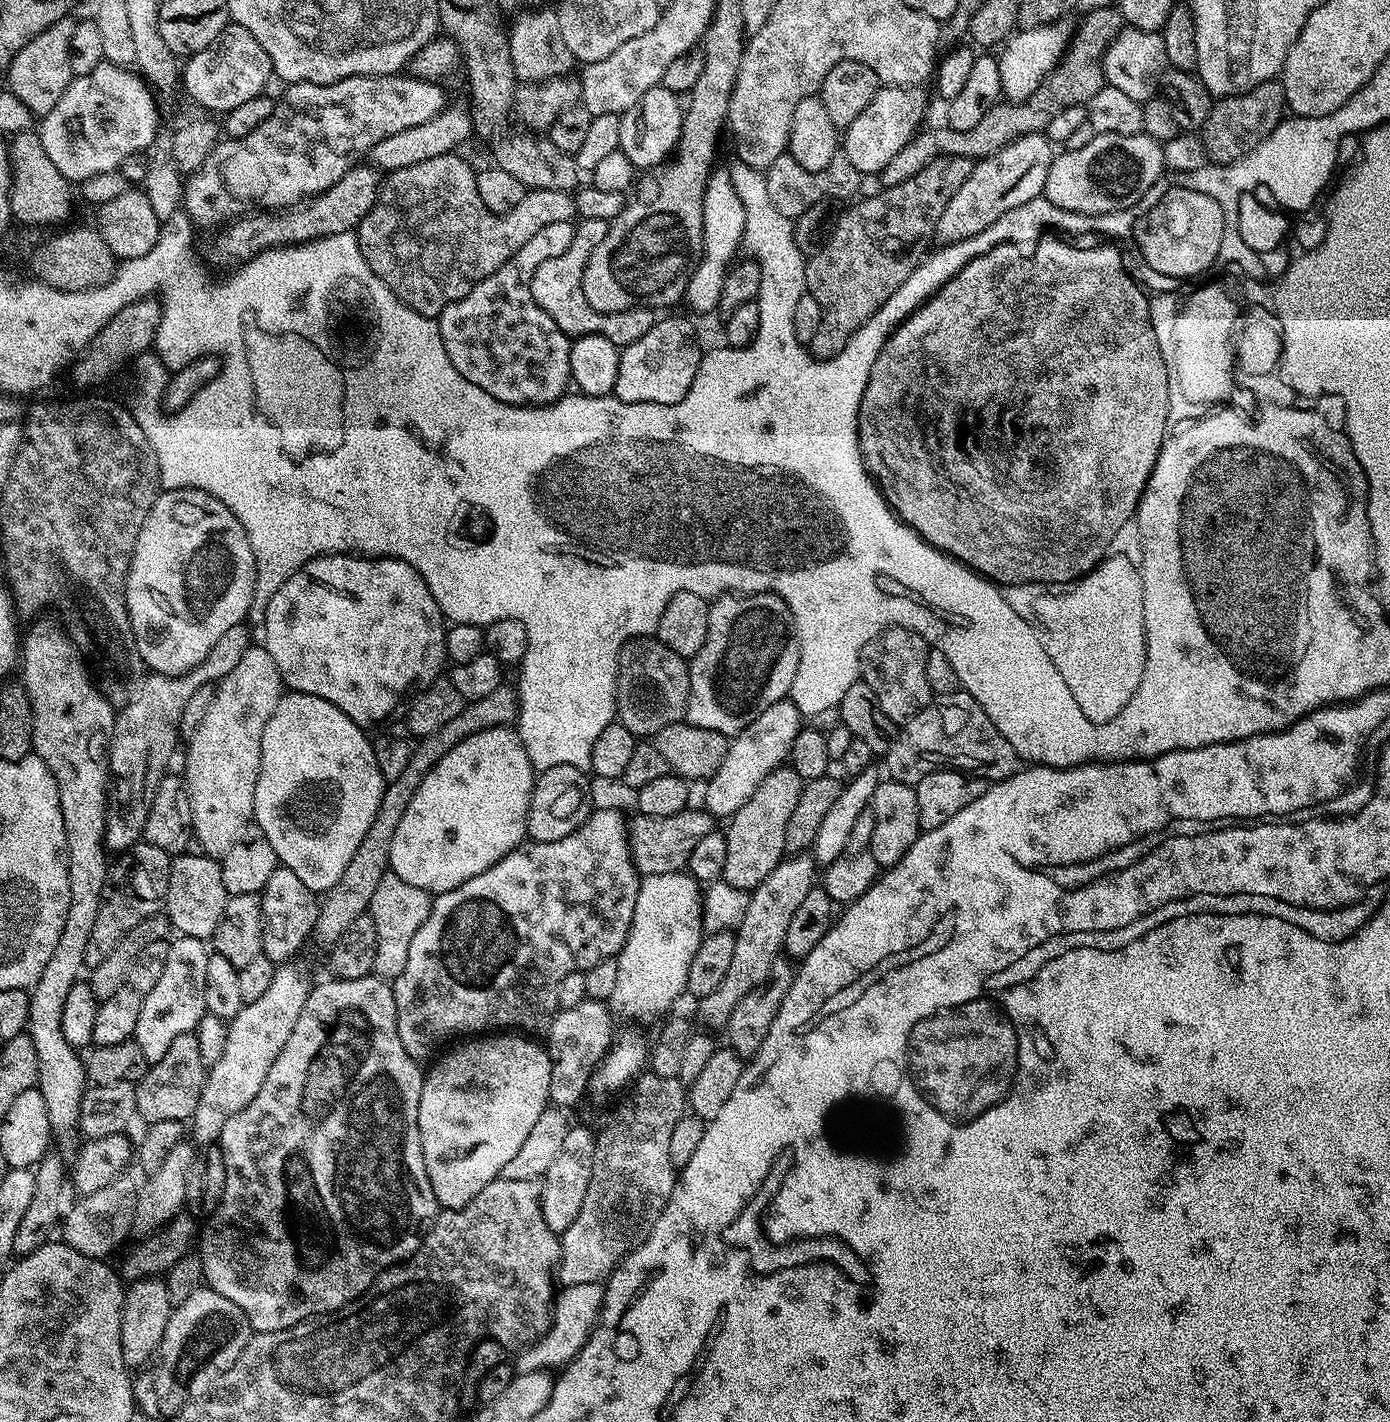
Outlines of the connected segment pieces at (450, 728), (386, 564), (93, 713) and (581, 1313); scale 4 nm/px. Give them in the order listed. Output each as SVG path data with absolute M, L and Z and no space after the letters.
M501 686L498 690L494 690L494 694L486 694L486 698L467 701L462 714L446 722L442 730L434 730L434 734L423 737L413 747L406 770L402 770L398 778L385 783L384 797L378 806L378 814L374 814L374 822L370 822L370 830L366 830L366 838L358 842L358 850L354 850L354 858L350 858L346 870L342 870L342 878L338 878L338 882L334 882L334 886L330 886L328 891L323 893L314 940L325 946L335 944L338 938L342 938L346 926L354 922L354 918L367 913L370 898L374 898L374 890L378 890L378 882L382 882L382 878L390 872L388 867L390 842L394 842L394 830L398 830L398 822L402 822L402 814L406 814L406 806L410 806L410 798L414 798L418 786L422 786L422 778L426 778L426 774L430 774L430 770L434 770L436 763L446 758L446 754L450 754L450 750L458 746L458 742L482 730L515 725L519 715L520 698L517 689Z
M325 554L306 562L306 566L302 566L290 578L286 578L286 582L282 582L282 586L276 590L274 598L270 598L270 606L266 606L262 631L264 631L262 646L270 654L270 658L274 658L274 666L278 666L278 674L284 681L285 689L302 694L314 694L318 698L326 698L326 702L334 702L334 706L338 706L338 710L342 710L346 718L350 718L365 730L371 729L371 724L380 724L387 716L394 715L400 699L407 692L419 694L429 688L441 675L440 667L446 664L444 650L446 621L434 594L430 594L430 586L426 586L422 574L418 574L414 566L391 558L365 558L359 554Z
M59 619L56 620L40 620L29 630L28 636L26 632L22 640L22 667L18 676L30 698L34 714L33 753L40 756L42 762L46 762L58 786L58 802L62 806L62 826L68 839L66 859L70 878L70 906L66 910L66 922L62 922L62 934L58 934L58 946L54 946L50 962L46 962L42 969L42 978L38 978L38 982L28 992L26 1035L34 1042L34 1052L38 1054L36 1083L42 1098L46 1098L46 1114L50 1114L50 1126L55 1143L58 1148L60 1144L61 1153L72 1154L78 1148L76 1136L78 1137L80 1127L80 1107L90 1081L84 1068L85 1057L77 1048L70 1046L70 1042L66 1042L66 1037L62 1034L62 1010L70 990L81 979L80 971L85 971L86 945L90 942L90 933L93 932L94 922L98 918L98 906L102 902L102 890L110 867L110 856L104 846L110 779L108 746L112 743L112 727L116 725L118 712L100 691L82 648L80 653L79 646L71 640L73 637L68 628Z
M578 1282L559 1289L552 1306L552 1325L548 1332L535 1344L528 1345L514 1360L514 1368L521 1372L547 1372L563 1369L582 1350L582 1346L592 1337L596 1323L600 1321L600 1311L604 1305L604 1284L601 1282Z

